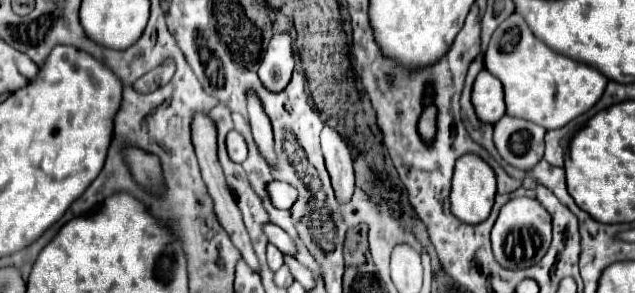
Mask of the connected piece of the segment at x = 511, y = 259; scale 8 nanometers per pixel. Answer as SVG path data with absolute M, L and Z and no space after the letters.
M515 197L507 201L493 225L491 243L497 263L505 269L527 269L539 263L551 243L551 217L547 209L531 197Z

